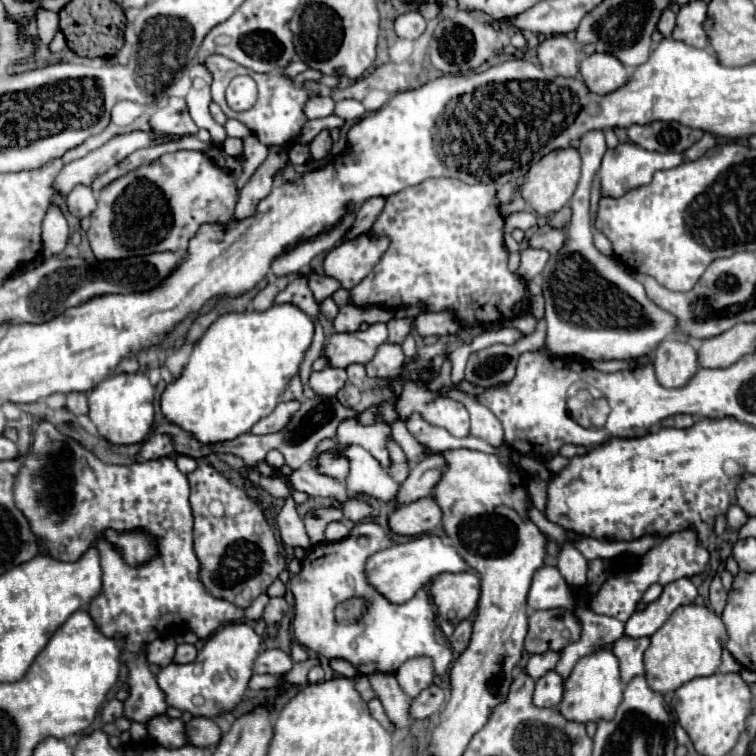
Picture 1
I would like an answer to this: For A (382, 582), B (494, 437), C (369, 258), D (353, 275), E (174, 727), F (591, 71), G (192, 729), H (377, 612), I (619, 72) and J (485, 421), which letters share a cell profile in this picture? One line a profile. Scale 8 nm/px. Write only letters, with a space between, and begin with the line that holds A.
A
B J
C D
E
F I
G
H

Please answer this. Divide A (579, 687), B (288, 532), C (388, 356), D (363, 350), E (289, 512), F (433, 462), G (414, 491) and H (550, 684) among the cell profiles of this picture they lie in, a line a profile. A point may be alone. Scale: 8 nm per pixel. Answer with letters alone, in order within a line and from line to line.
A
B E
C
D
F G
H

